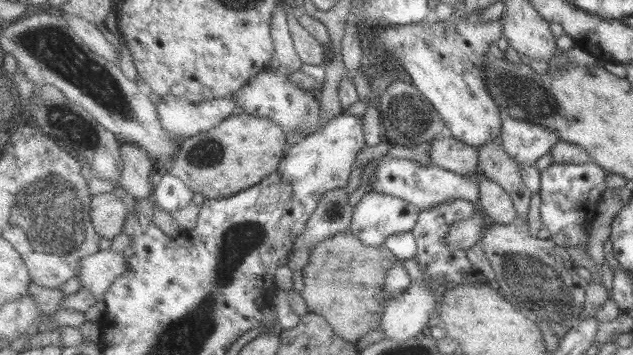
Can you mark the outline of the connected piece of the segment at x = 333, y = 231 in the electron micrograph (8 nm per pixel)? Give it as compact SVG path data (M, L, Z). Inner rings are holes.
M340 188L328 192L308 222L306 231L300 235L290 255L288 266L294 271L303 271L310 263L312 250L326 237L350 231L355 207L348 201L348 193Z

